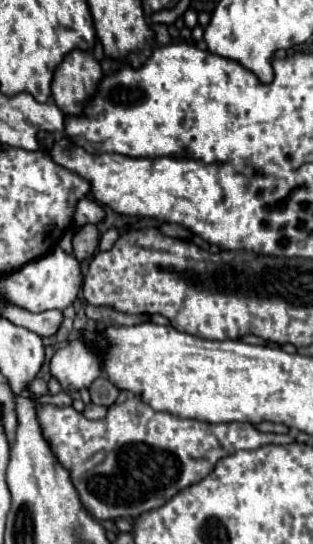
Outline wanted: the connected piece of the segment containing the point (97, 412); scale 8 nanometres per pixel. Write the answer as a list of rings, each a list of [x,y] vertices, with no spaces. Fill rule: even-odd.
[[[93,403],[85,405],[85,409],[83,409],[83,417],[87,417],[87,419],[103,419],[105,415],[107,415],[107,407],[99,407]]]

